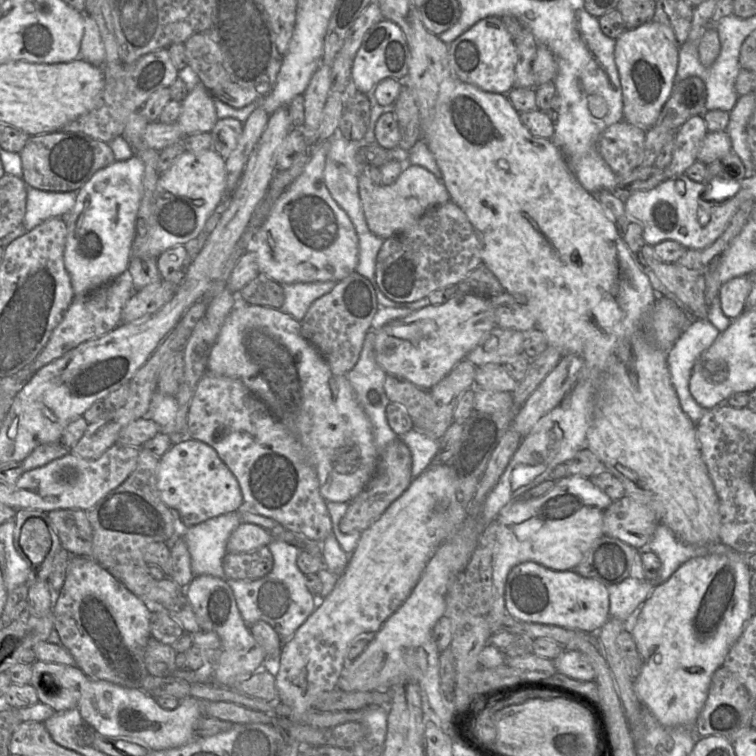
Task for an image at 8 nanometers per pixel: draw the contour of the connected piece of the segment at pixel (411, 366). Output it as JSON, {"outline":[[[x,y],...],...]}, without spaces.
{"outline":[[[456,294],[443,304],[427,305],[376,330],[375,359],[386,374],[430,390],[496,326],[491,298]]]}

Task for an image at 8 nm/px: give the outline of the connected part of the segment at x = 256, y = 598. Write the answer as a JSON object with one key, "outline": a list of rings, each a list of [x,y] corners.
{"outline":[[[273,538],[268,548],[273,556],[273,567],[266,576],[256,580],[228,579],[228,583],[248,627],[257,621],[265,621],[282,640],[287,640],[313,613],[320,599],[309,592],[305,575],[297,566],[297,556],[301,551],[297,546]]]}

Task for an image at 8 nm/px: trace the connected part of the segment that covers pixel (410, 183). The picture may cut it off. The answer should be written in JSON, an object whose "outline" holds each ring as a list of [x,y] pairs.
{"outline":[[[405,164],[398,179],[391,185],[375,185],[369,177],[368,167],[358,179],[359,196],[369,229],[382,239],[411,228],[428,210],[451,200],[442,179],[422,166]]]}

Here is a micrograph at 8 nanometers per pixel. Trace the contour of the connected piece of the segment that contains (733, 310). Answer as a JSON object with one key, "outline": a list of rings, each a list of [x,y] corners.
{"outline":[[[738,276],[720,286],[718,296],[723,313],[730,319],[738,318],[745,311],[746,298],[750,291],[747,276]]]}

